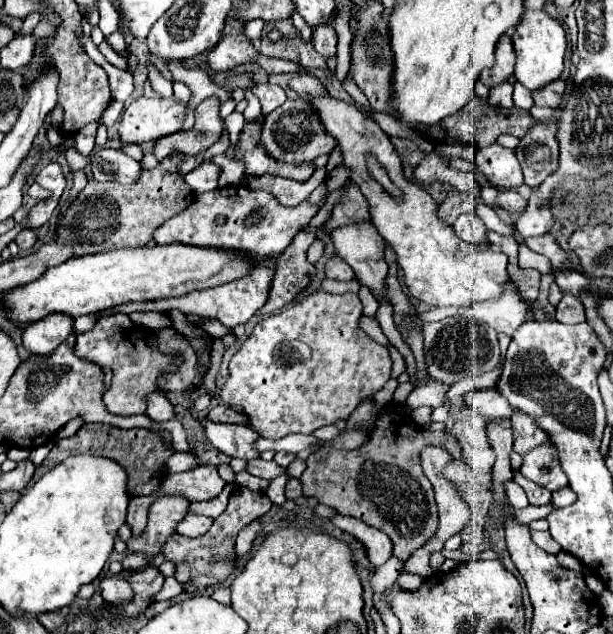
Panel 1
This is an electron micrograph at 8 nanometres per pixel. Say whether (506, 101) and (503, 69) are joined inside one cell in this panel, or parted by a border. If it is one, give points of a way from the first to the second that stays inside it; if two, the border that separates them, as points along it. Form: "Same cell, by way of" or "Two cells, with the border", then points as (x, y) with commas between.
Two cells, with the border (490, 90), (493, 87), (497, 87), (497, 85), (502, 85), (503, 83), (507, 82)

